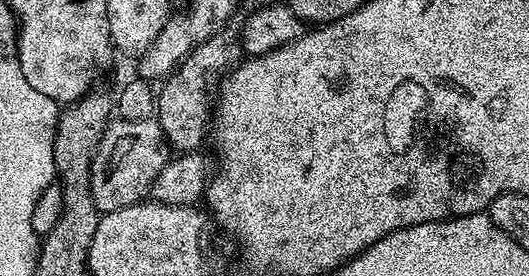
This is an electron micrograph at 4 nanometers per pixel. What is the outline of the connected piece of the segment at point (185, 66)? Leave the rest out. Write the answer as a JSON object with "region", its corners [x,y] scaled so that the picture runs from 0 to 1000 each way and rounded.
{"region":[[[427,109],[391,138],[363,178],[357,207],[336,228],[331,257],[302,308],[295,337],[293,431],[312,486],[312,518],[329,554],[348,558],[374,547],[380,518],[399,478],[399,409],[406,388],[405,351],[395,348],[395,272],[401,261],[431,264],[448,243],[459,203],[450,134]]]}

